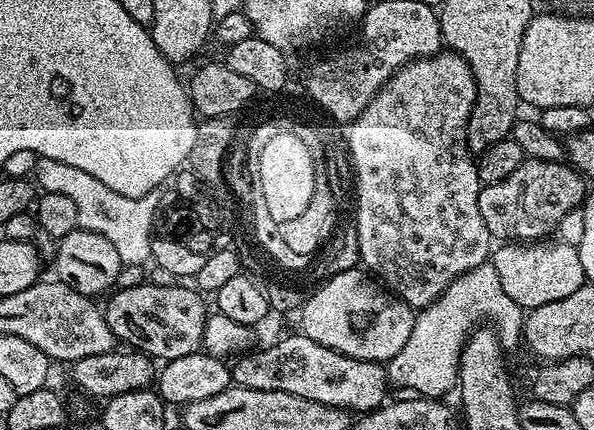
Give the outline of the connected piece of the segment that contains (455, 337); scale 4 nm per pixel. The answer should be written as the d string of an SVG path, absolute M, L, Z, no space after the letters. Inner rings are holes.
M490 263L473 267L449 283L449 287L433 304L416 312L413 331L405 347L401 347L401 351L397 351L397 355L386 362L390 388L412 388L421 397L446 398L446 393L456 388L463 348L477 326L480 323L490 323L504 334L518 334L523 328L524 316L524 310L513 303L505 291L501 291L501 279L497 279L497 271Z

